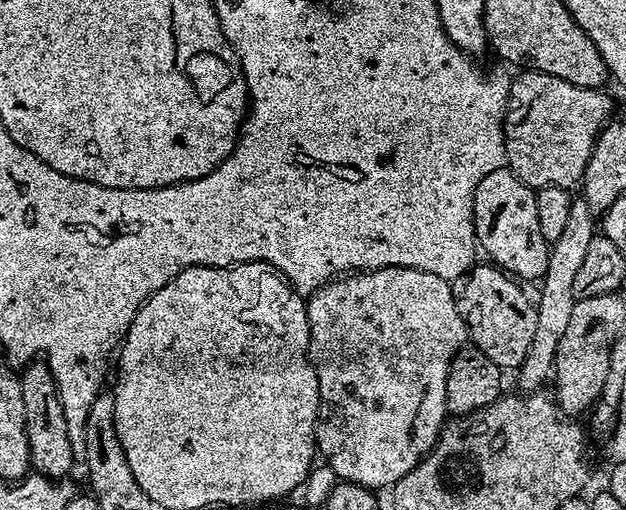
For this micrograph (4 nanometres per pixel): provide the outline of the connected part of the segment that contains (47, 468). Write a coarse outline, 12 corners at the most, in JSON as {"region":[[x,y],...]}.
{"region":[[47,361],[19,374],[30,465],[64,479],[78,453]]}

